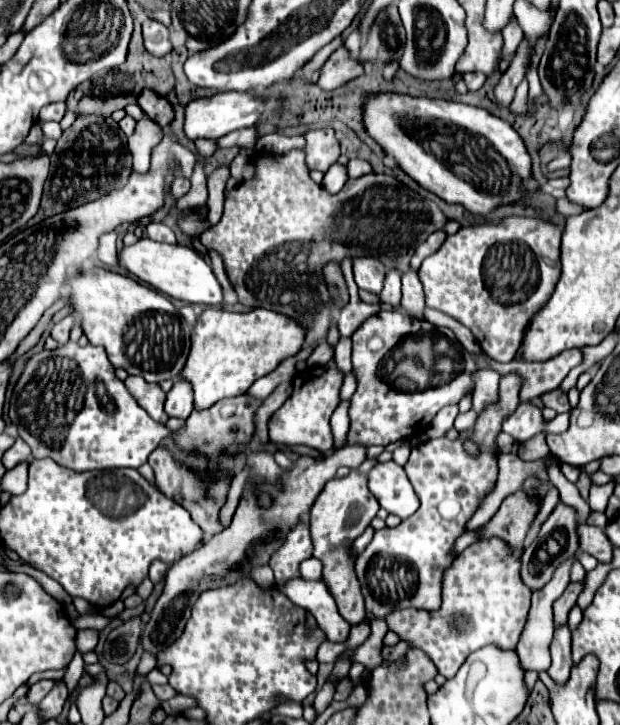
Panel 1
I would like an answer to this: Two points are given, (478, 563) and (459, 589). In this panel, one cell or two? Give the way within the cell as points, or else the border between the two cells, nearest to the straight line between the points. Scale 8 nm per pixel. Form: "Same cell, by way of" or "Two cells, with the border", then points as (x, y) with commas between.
Same cell, by way of (471, 572)

